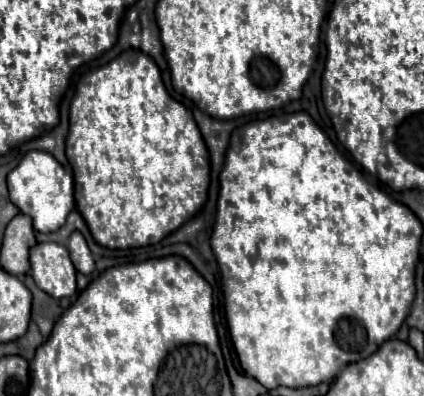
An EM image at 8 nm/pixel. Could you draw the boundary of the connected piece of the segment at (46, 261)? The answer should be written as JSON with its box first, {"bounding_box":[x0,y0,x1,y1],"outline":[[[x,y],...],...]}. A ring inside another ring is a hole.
{"bounding_box":[30,243,76,299],"outline":[[[38,243],[30,253],[30,263],[34,283],[50,297],[62,299],[76,291],[76,269],[64,245]]]}

